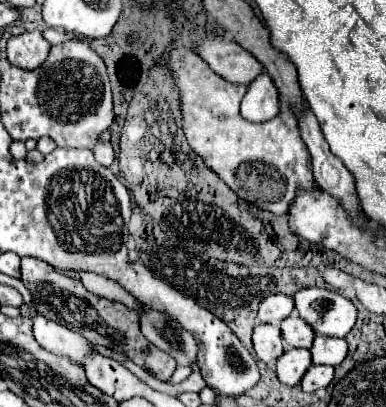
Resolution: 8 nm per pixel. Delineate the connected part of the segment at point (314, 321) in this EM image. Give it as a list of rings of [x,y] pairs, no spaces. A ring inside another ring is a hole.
[[[300,289],[294,295],[294,305],[298,315],[320,335],[346,337],[356,323],[354,303],[330,289]]]

